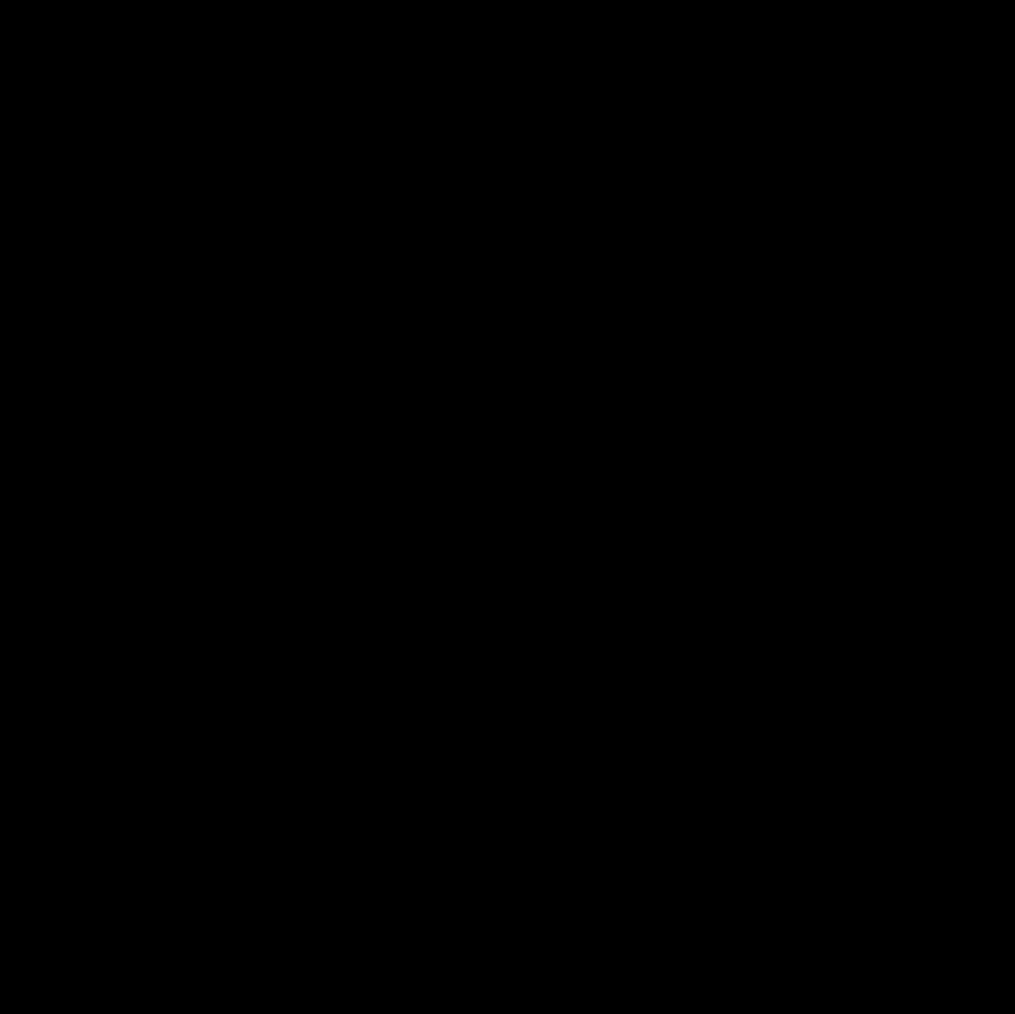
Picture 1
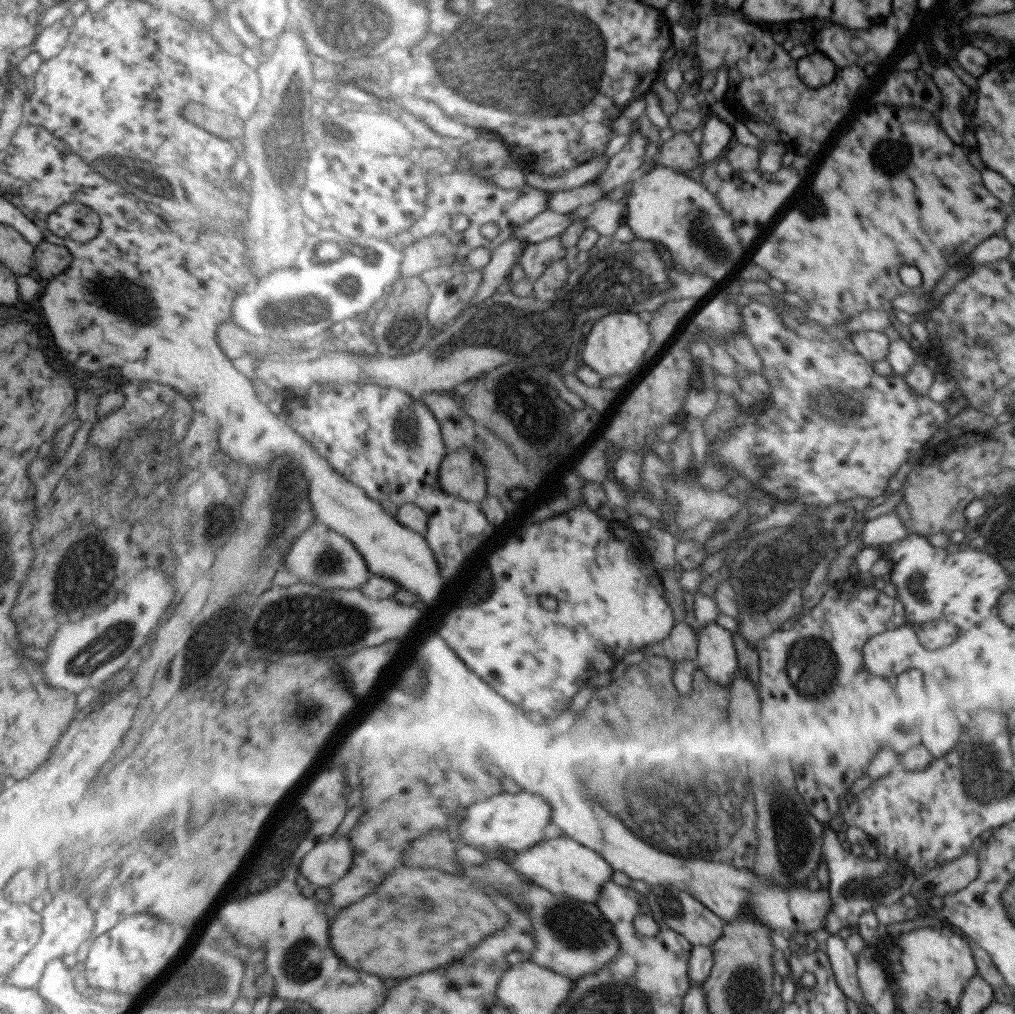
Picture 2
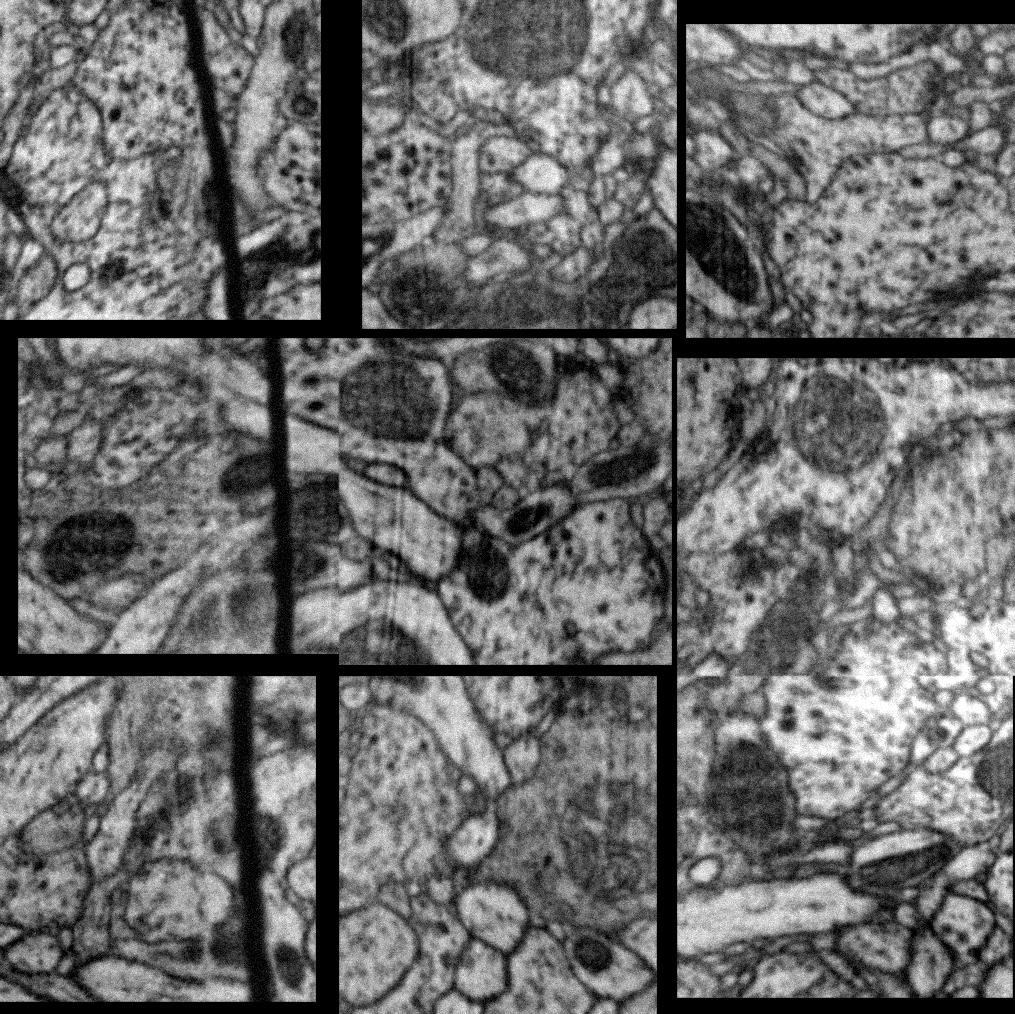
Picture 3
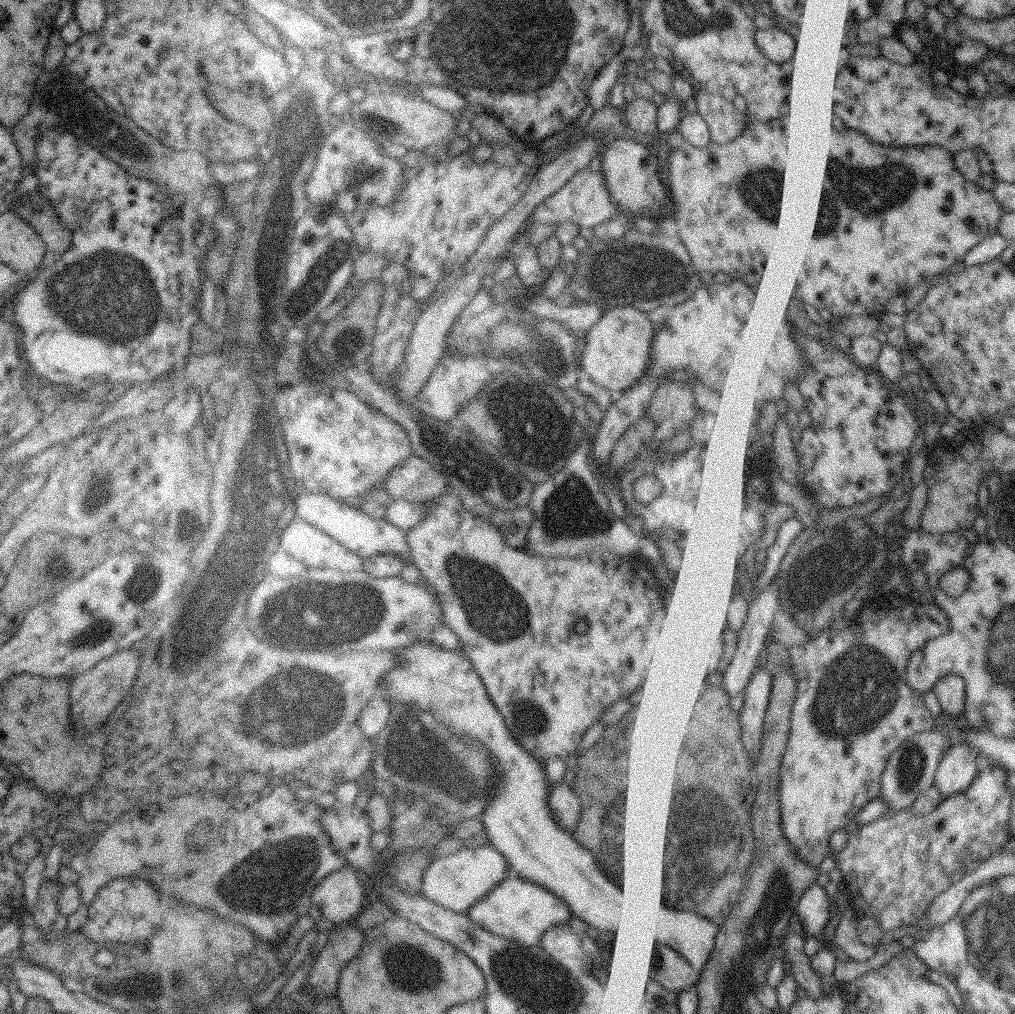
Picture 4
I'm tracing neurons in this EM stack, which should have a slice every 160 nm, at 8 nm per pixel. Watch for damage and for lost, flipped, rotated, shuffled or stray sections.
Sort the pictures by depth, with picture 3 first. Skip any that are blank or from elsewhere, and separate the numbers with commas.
3, 2, 4

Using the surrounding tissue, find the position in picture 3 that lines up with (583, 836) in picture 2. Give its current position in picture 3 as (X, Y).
(505, 872)

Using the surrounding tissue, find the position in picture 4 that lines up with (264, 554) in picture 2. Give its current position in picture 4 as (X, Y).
(245, 550)

